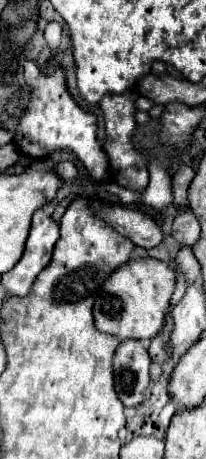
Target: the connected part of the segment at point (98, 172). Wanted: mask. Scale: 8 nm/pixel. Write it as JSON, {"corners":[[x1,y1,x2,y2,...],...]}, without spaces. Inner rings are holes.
{"corners":[[26,61,24,69,26,69,26,81,32,87,32,99,18,123,18,135,16,135,18,151,22,155,28,155,30,159,44,159,50,153,68,147,76,153,83,167,88,169,90,177,94,181,102,181,108,171,108,159,102,145,96,139,96,117,78,109,78,105,74,103,74,99,66,89,62,71,44,75,32,61]]}

